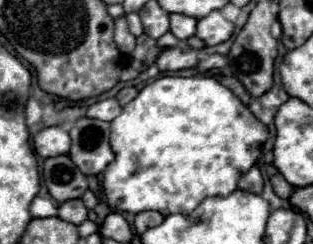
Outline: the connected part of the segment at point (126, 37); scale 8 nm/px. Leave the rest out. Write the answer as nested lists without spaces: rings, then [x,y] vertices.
[[[125,18],[115,20],[115,44],[123,54],[131,54],[135,48],[135,36],[129,32]]]

